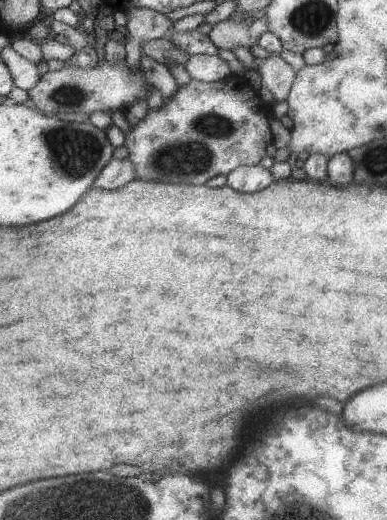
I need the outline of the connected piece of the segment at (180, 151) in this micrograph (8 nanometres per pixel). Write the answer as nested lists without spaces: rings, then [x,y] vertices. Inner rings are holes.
[[[231,74],[223,80],[209,83],[191,79],[188,84],[180,86],[171,98],[165,99],[161,108],[149,109],[142,120],[131,126],[124,144],[129,152],[126,158],[135,166],[137,179],[199,186],[214,176],[228,175],[240,165],[259,165],[266,156],[267,146],[274,142],[269,124],[271,115],[270,107],[244,76]]]

